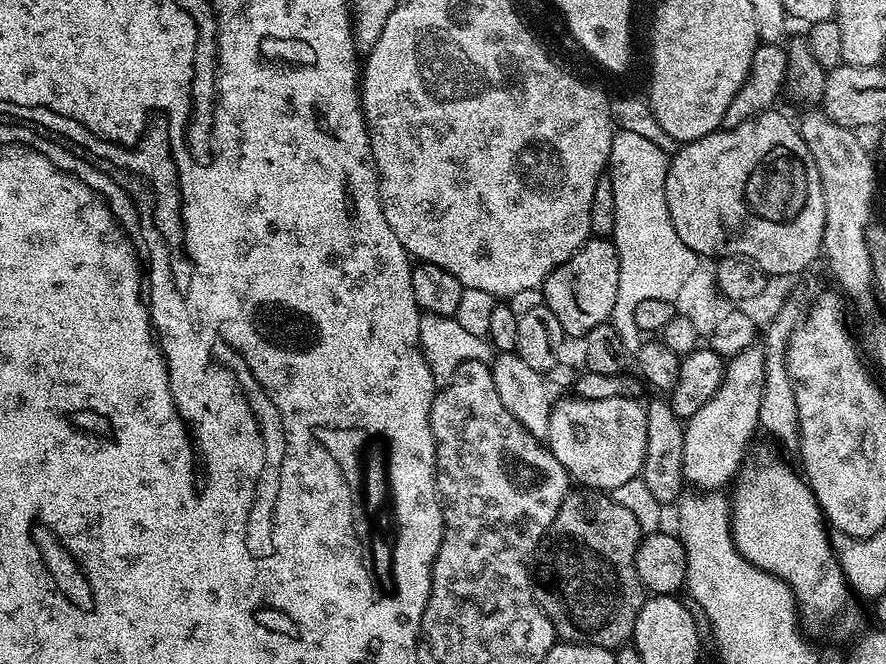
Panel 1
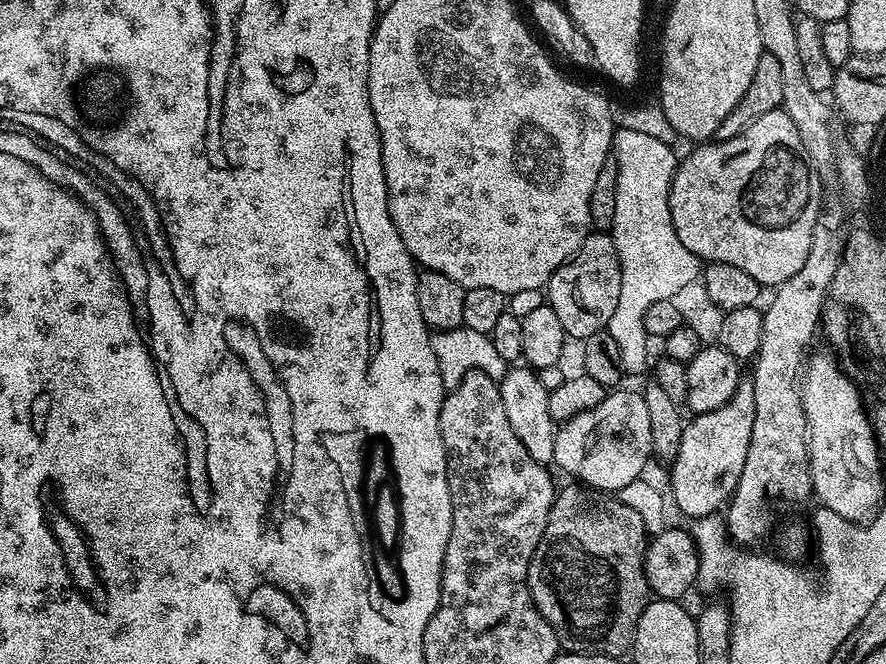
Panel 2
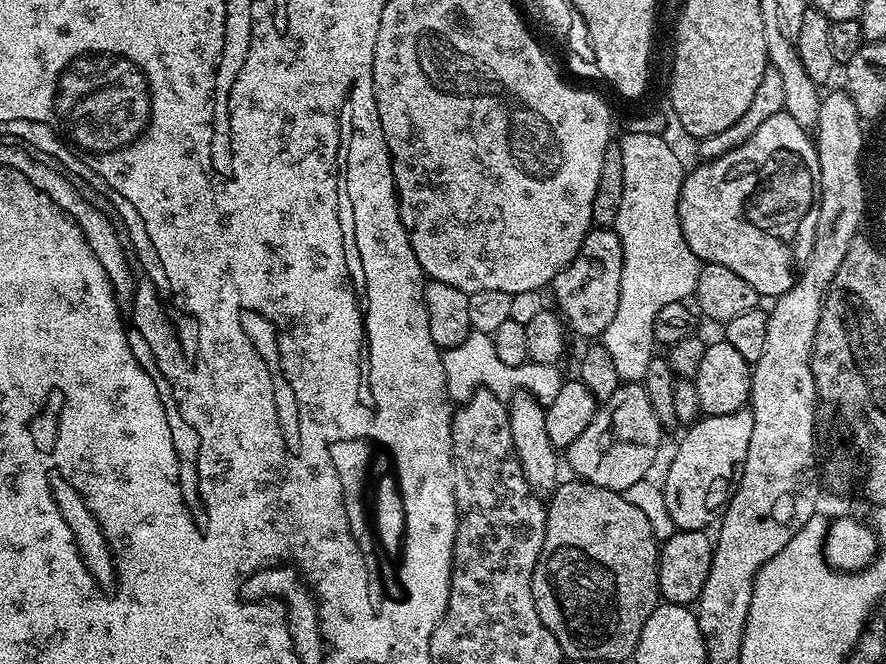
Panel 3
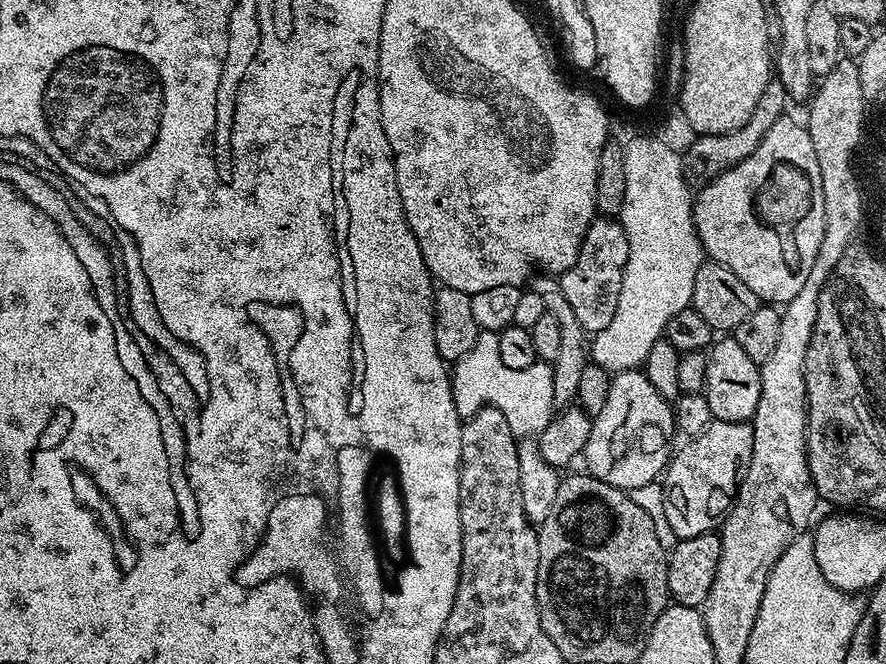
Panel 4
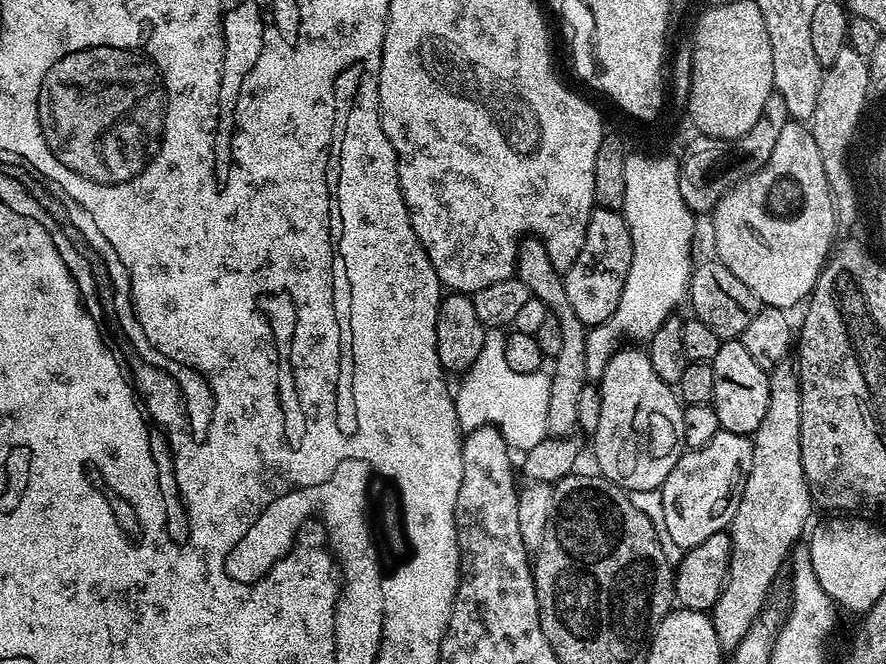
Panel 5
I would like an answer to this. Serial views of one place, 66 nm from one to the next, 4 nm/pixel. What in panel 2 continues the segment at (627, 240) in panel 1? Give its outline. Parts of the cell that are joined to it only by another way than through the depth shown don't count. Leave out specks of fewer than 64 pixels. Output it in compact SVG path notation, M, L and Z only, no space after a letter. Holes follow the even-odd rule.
M616 128L612 134L611 159L618 166L618 190L614 194L614 222L610 235L618 250L620 273L622 274L622 290L618 294L618 306L614 309L614 318L610 318L607 331L610 338L618 344L618 354L622 358L622 369L636 376L648 364L648 343L650 337L643 328L646 310L654 302L671 300L672 296L698 279L702 272L701 261L678 239L674 230L674 222L670 218L670 186L676 173L678 156L675 156L673 145L658 142L650 134L642 134L639 130L622 130Z

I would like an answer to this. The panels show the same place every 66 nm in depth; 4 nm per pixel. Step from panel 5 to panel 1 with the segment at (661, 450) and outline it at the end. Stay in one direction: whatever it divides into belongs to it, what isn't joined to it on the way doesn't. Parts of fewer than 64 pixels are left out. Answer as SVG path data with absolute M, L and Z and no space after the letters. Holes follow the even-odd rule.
M569 396L569 400L557 399L553 403L546 437L546 447L562 462L569 477L588 490L611 490L637 479L646 452L645 405L632 396L597 400Z

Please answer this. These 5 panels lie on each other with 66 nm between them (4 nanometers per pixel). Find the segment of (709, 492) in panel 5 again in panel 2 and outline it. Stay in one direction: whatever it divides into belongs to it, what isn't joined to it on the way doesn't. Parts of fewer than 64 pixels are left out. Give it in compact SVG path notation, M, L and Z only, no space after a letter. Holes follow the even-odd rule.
M741 379L738 390L734 390L734 398L730 398L726 406L701 412L691 419L684 425L681 445L670 464L670 500L687 518L719 513L738 486L738 478L742 474L742 466L746 466L746 454L750 450L750 434L754 430L754 386L751 379Z

